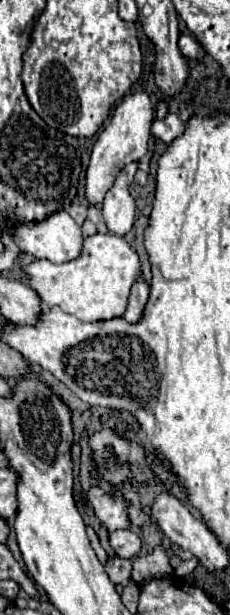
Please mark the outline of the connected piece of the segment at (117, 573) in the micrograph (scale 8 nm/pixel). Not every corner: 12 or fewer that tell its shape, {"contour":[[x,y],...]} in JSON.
{"contour":[[109,557],[105,571],[113,585],[131,581],[131,561]]}

